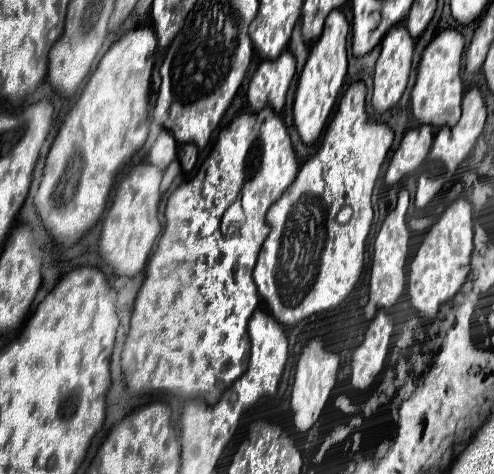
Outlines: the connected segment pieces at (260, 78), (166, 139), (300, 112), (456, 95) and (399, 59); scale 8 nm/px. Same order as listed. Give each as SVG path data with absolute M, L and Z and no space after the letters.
M289 50L281 52L275 60L265 60L251 78L247 100L253 112L259 112L265 106L271 106L275 112L281 112L285 106L285 96L295 76L295 58Z
M163 130L149 152L149 162L165 170L175 160L175 156L177 156L177 140L171 136L171 132Z
M333 10L327 16L325 30L321 38L315 42L315 46L309 52L309 60L299 76L297 92L295 92L295 104L293 104L293 116L295 116L295 128L305 144L315 144L319 136L325 130L325 124L329 120L329 114L339 98L339 90L343 86L345 74L347 74L347 34L349 34L349 22L339 12Z
M443 30L437 34L423 52L419 62L417 82L411 92L411 112L419 124L429 124L435 128L455 126L461 116L461 98L463 98L463 82L461 82L461 56L463 56L465 40L457 30Z
M397 24L385 34L375 66L375 88L371 100L375 112L381 114L401 100L409 80L413 44L415 42L405 24Z

